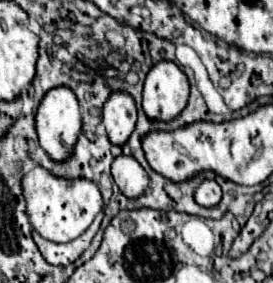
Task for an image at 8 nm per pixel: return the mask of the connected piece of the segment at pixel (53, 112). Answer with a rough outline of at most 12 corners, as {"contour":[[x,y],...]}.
{"contour":[[54,87],[36,111],[42,149],[70,157],[82,127],[72,89]]}

